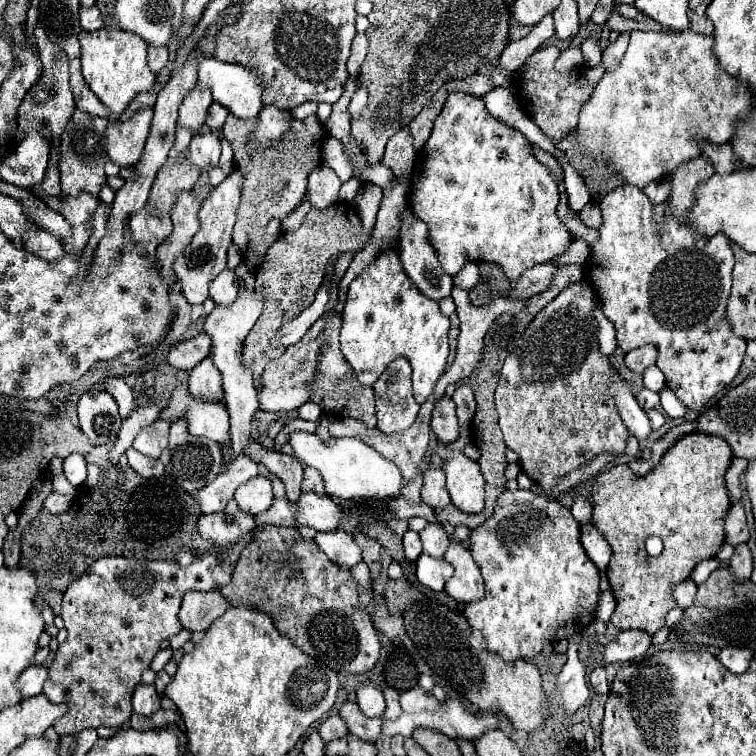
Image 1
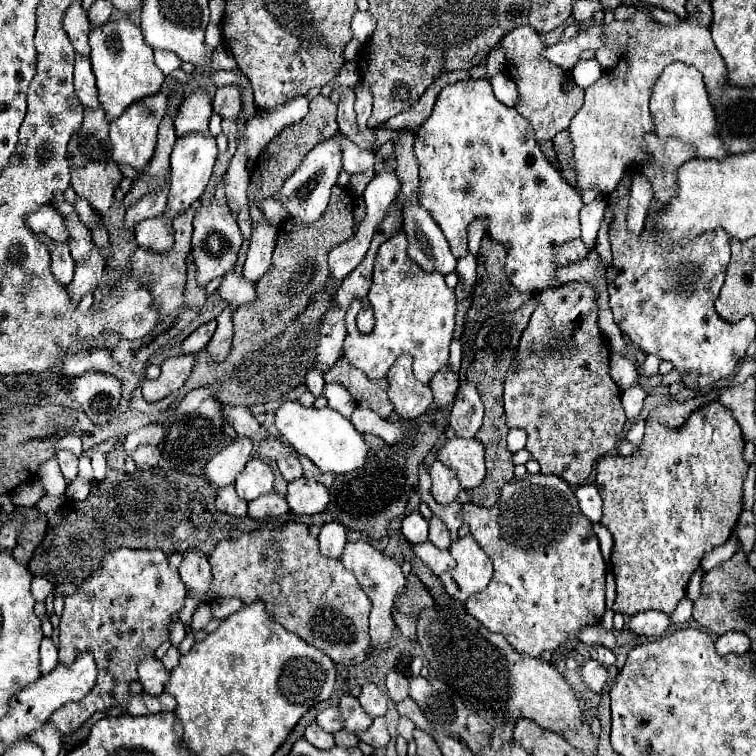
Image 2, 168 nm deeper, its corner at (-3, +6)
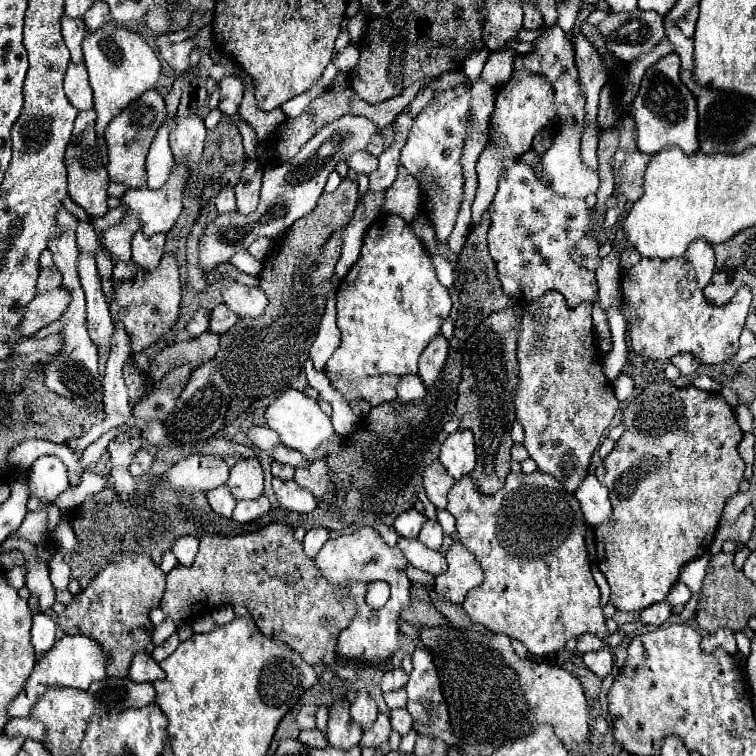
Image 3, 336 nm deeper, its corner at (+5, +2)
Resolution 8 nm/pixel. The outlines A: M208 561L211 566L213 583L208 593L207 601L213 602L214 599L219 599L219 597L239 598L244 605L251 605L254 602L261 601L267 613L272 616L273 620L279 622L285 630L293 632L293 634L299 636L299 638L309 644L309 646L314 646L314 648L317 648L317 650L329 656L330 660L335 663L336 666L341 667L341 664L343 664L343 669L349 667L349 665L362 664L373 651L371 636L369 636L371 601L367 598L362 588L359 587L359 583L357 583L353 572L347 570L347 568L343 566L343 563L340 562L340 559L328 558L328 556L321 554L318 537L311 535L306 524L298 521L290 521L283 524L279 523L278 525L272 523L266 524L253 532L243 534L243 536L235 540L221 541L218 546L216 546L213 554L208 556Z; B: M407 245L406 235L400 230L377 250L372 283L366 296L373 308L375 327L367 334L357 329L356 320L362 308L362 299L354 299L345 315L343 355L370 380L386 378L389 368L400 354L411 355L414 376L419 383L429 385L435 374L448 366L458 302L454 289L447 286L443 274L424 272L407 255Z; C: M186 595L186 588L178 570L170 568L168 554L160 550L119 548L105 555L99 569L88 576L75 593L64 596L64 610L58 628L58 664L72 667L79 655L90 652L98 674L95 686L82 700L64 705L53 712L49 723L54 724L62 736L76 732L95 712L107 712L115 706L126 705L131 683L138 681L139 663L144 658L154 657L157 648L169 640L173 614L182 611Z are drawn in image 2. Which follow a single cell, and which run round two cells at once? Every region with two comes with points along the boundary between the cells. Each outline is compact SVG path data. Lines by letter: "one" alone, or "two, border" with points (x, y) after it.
A: one
B: one
C: one

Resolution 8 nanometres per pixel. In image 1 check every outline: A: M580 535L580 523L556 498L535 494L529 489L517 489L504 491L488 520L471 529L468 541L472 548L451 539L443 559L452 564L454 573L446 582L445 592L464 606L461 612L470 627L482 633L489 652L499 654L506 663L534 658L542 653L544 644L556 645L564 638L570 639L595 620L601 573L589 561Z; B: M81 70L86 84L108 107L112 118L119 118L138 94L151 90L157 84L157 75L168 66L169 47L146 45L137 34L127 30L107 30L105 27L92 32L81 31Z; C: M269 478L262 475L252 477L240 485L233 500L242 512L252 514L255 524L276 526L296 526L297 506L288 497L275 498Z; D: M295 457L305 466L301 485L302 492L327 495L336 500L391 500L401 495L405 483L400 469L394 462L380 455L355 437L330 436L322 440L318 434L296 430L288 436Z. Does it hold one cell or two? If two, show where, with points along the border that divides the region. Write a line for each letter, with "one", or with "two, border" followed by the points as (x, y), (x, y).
A: two, border (470, 549), (470, 555), (481, 573), (484, 593), (480, 599), (469, 601), (464, 606)
B: two, border (147, 45), (147, 66), (156, 75)
C: two, border (275, 498), (265, 510), (253, 515)
D: two, border (305, 466), (310, 465), (319, 474), (326, 494)

